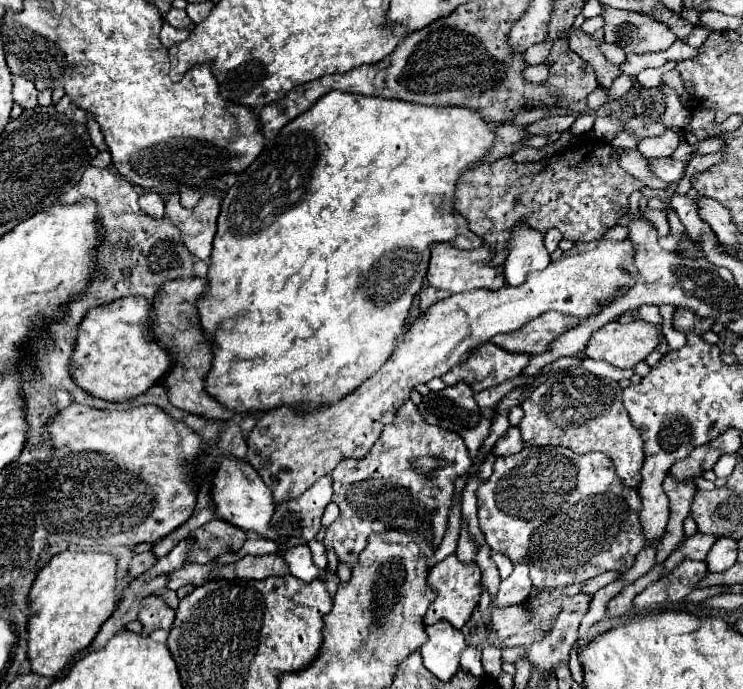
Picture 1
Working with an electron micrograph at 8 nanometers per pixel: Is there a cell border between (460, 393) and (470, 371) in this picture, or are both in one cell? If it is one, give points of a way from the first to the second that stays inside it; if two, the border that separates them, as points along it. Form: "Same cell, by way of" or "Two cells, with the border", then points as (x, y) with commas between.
Two cells, with the border (448, 385), (454, 386), (455, 384), (466, 382), (472, 388), (472, 391), (474, 393)

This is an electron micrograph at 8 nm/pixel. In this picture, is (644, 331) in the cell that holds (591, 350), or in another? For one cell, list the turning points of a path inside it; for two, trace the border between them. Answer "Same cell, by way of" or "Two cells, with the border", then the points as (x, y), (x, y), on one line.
Same cell, by way of (625, 341)

